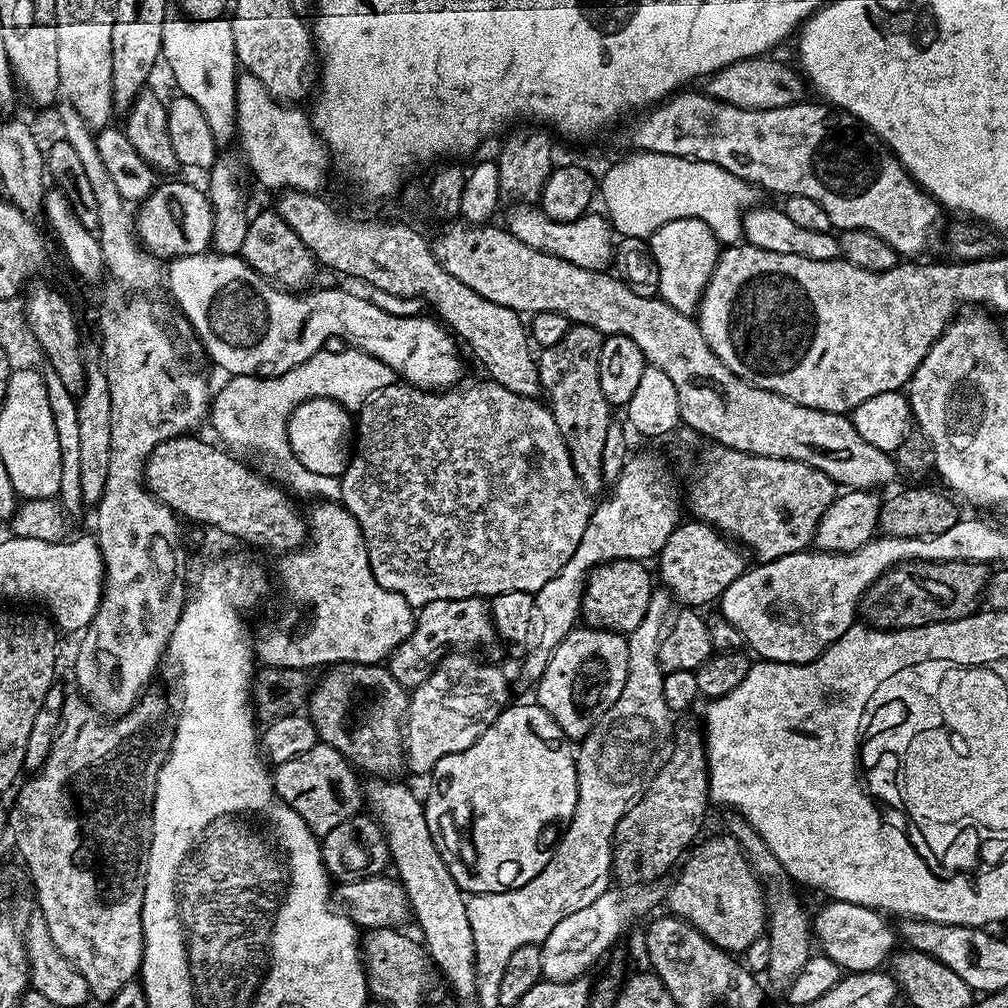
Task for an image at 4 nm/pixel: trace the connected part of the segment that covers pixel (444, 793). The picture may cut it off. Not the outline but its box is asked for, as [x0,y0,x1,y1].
[422,702,578,894]

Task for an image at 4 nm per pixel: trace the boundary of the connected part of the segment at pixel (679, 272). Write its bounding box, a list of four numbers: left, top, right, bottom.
[650,218,722,313]

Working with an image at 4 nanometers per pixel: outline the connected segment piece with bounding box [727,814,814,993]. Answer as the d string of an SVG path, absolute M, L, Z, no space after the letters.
M739 814L729 815L727 831L742 846L748 865L759 878L764 890L764 907L766 909L766 935L770 942L770 966L766 977L776 992L783 993L792 987L792 980L802 966L814 955L814 932L810 927L810 916L804 913L804 904L800 901L797 885L784 871L782 862L774 858L774 850L762 842L760 835L753 830L747 820Z

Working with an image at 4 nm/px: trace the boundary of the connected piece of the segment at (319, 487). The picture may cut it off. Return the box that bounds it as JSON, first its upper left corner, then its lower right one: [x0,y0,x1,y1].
[210,346,397,502]

